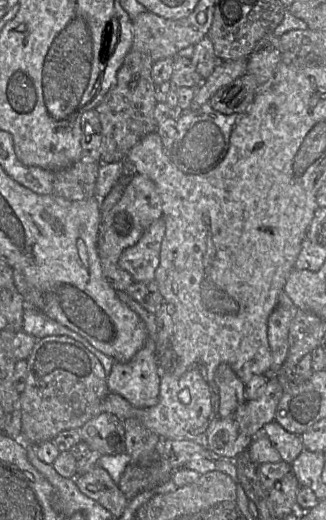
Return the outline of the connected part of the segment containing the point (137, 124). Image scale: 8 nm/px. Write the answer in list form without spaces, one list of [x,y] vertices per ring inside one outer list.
[[[131,49],[118,70],[114,86],[95,107],[102,127],[101,163],[125,161],[133,146],[149,133],[156,131],[158,124],[154,117],[154,109],[157,102],[151,75],[153,64],[149,55]]]

